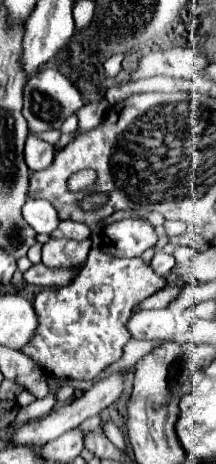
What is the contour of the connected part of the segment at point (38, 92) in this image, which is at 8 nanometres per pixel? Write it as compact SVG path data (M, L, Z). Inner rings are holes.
M44 68L38 74L34 74L32 78L28 78L28 82L24 86L24 110L22 110L22 114L28 120L28 128L32 132L44 132L44 130L60 128L62 122L70 114L74 114L82 104L84 102L82 102L80 92L64 74L60 74L56 68Z

